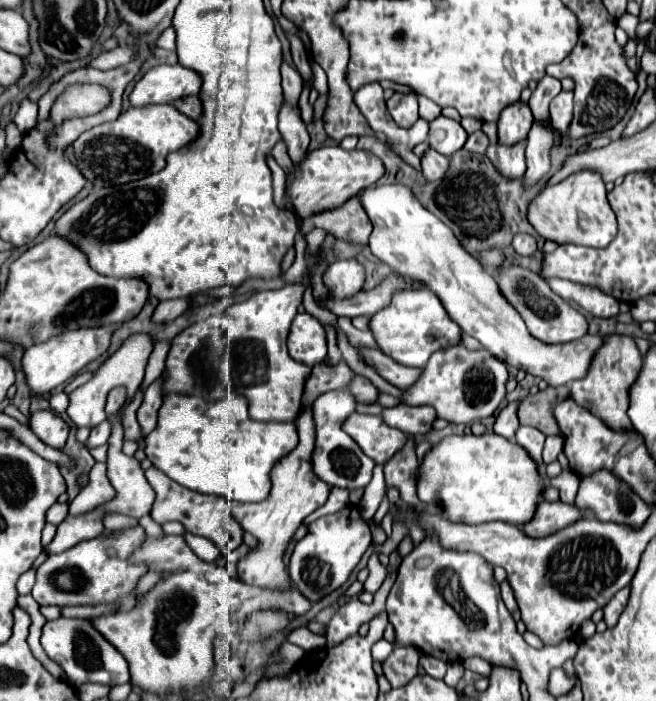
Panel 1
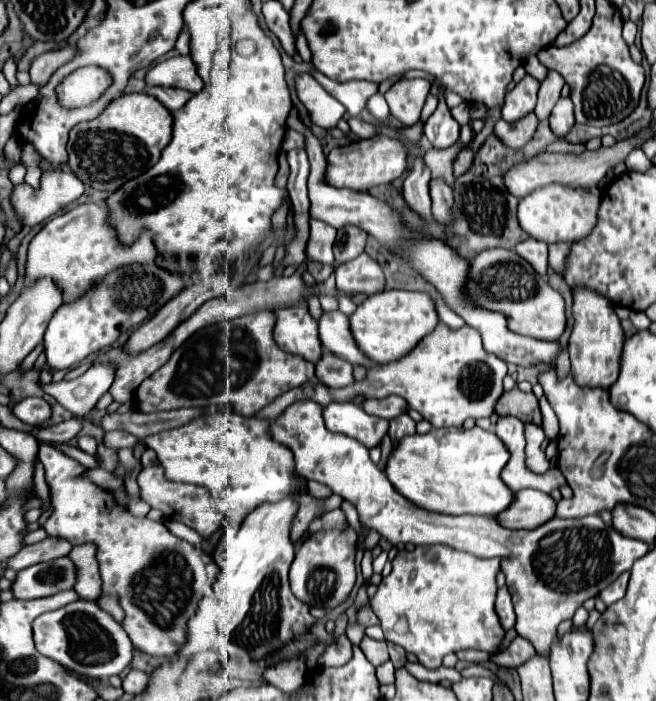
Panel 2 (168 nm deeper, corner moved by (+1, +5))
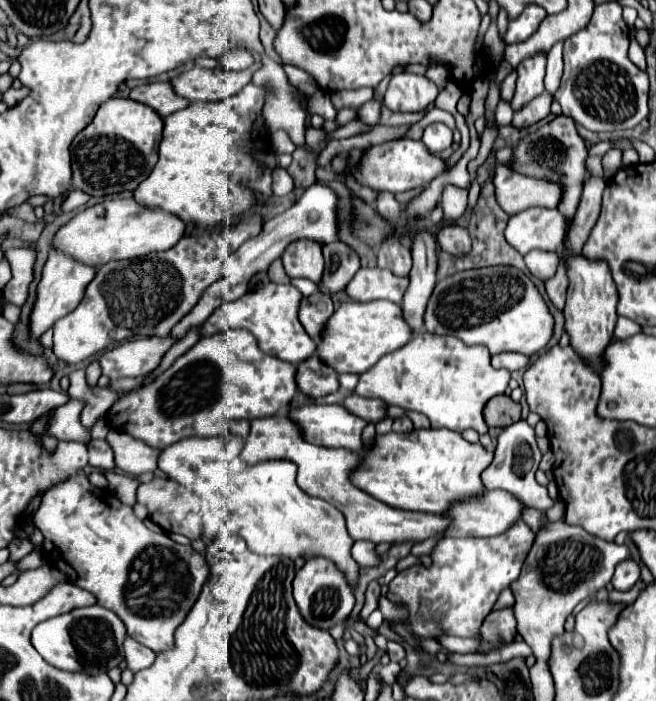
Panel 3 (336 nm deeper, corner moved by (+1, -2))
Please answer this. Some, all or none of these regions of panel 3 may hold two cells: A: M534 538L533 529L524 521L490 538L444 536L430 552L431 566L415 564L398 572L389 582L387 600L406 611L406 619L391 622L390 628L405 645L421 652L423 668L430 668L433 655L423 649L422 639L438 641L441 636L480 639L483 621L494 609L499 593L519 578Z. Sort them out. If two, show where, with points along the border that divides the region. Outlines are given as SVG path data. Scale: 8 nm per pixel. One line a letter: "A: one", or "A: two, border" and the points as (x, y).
A: one

